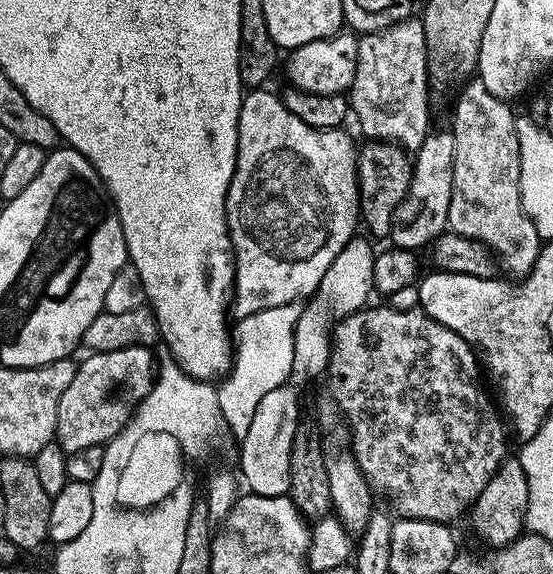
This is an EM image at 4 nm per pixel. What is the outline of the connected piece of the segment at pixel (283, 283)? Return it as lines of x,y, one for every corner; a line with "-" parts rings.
249,90
241,97
241,109
239,110
239,130
237,131
237,165
235,174
231,178
231,186
227,190
227,202
225,203
225,217
229,227
229,237
233,243
233,303
231,312
238,321
255,315
259,311
269,309
284,309
293,306
296,300
304,301
312,296
323,279
323,274
339,255
339,250
347,246
347,242
359,228
359,193
357,190
357,157
358,145
353,145
351,137
345,133
344,127
339,128
312,128
307,122
295,118
291,110
281,100
275,91

